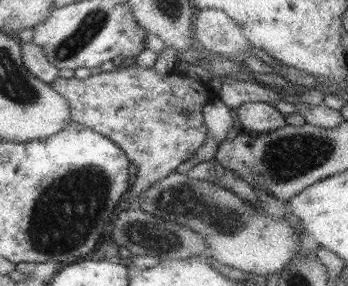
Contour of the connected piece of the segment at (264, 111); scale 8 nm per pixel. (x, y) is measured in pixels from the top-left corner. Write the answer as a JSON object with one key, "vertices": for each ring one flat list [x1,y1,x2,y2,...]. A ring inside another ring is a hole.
{"vertices":[[243,102,234,112,247,133,262,134,286,126,285,117,269,103]]}

